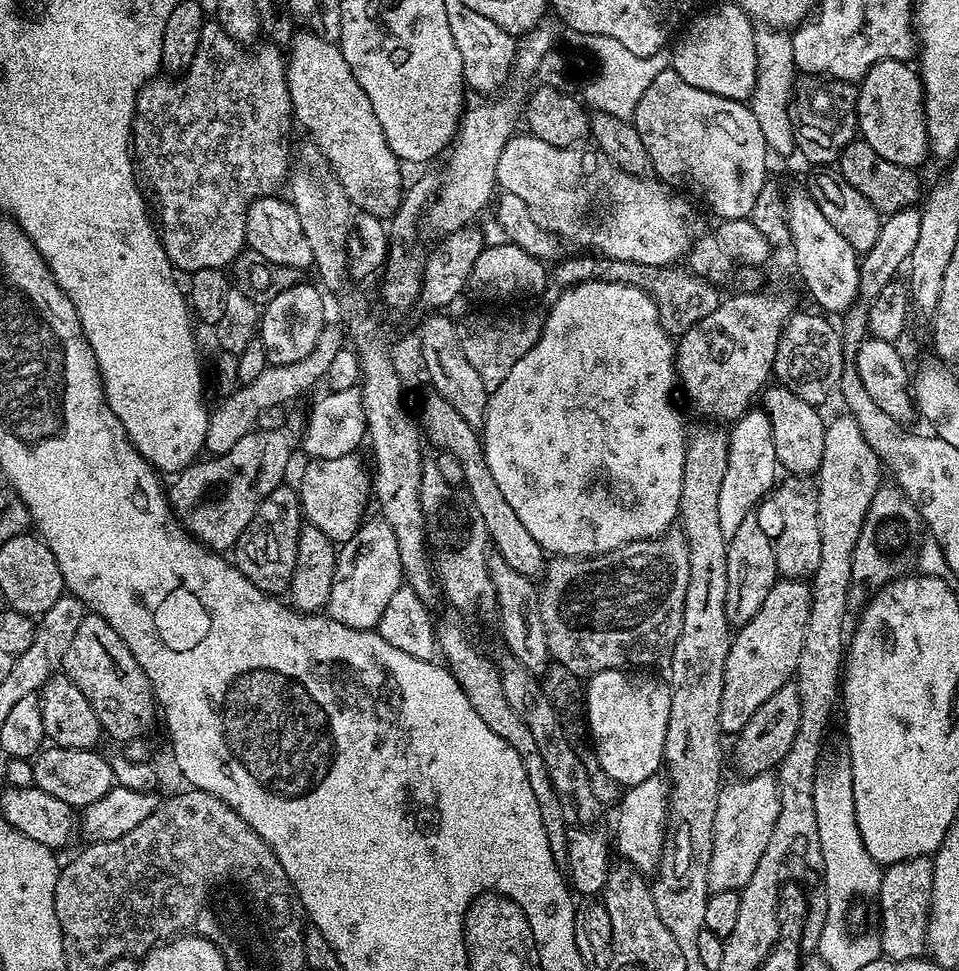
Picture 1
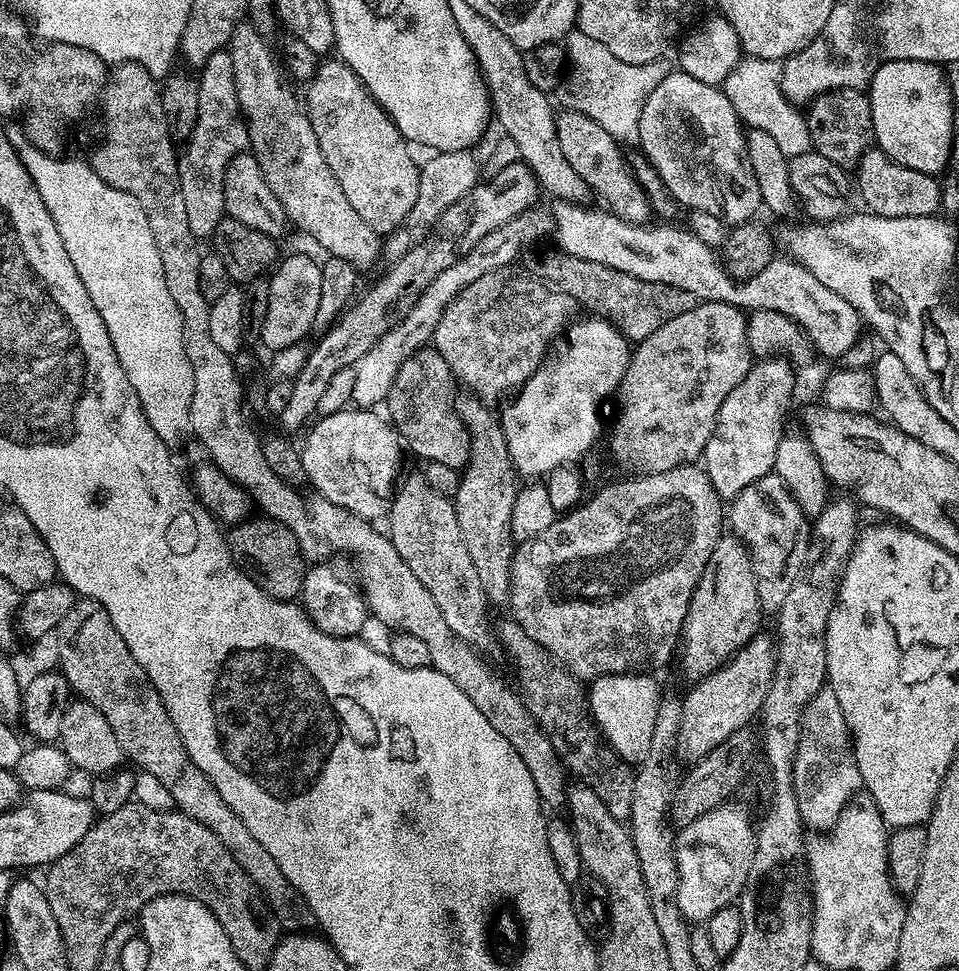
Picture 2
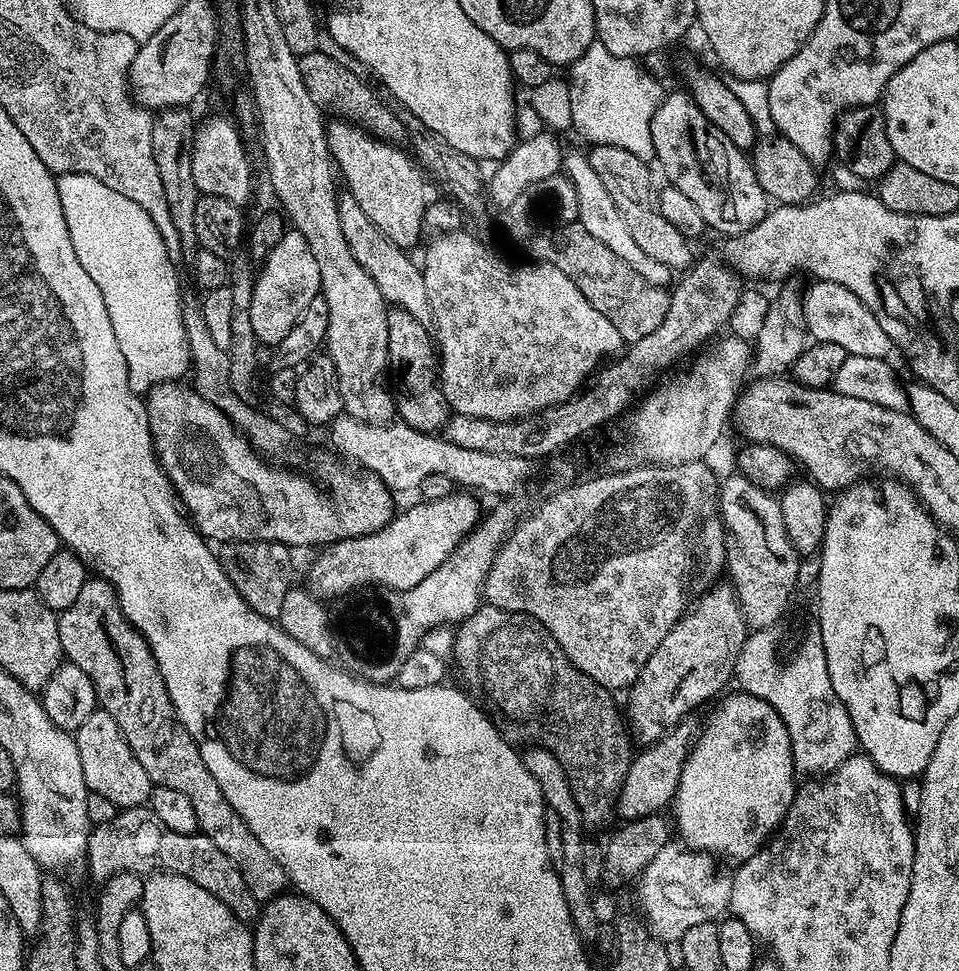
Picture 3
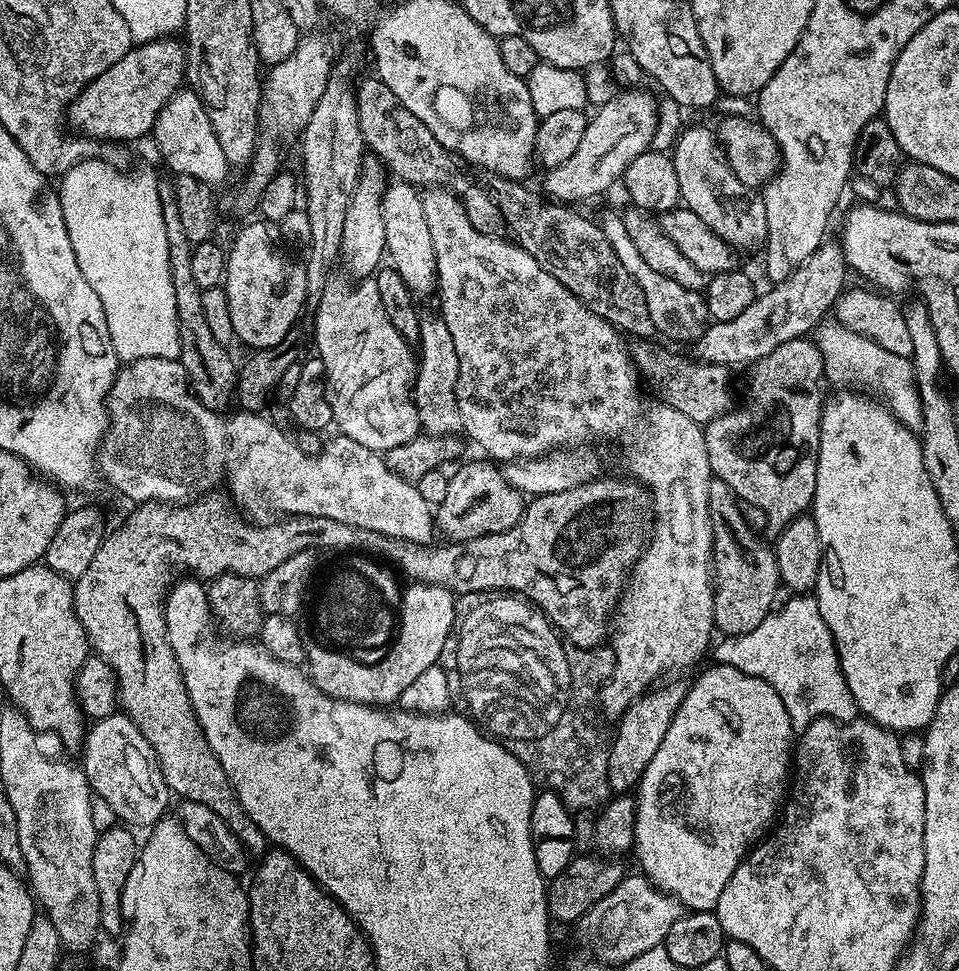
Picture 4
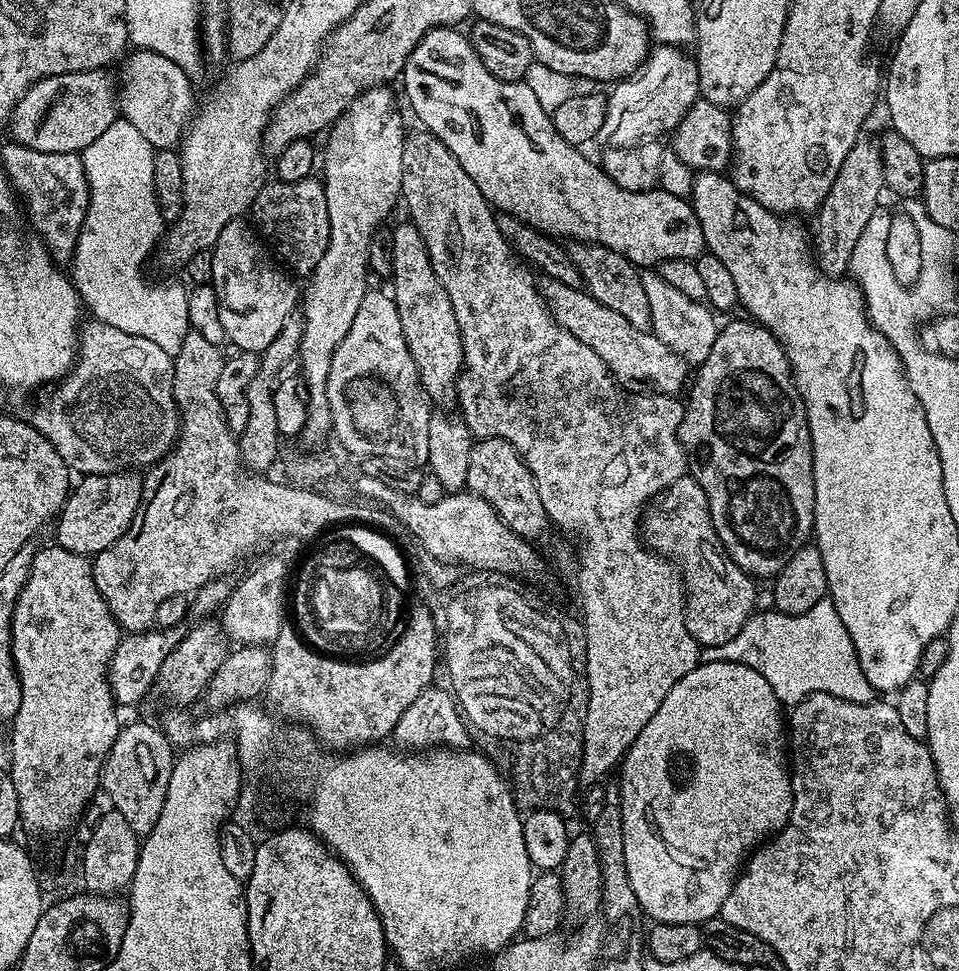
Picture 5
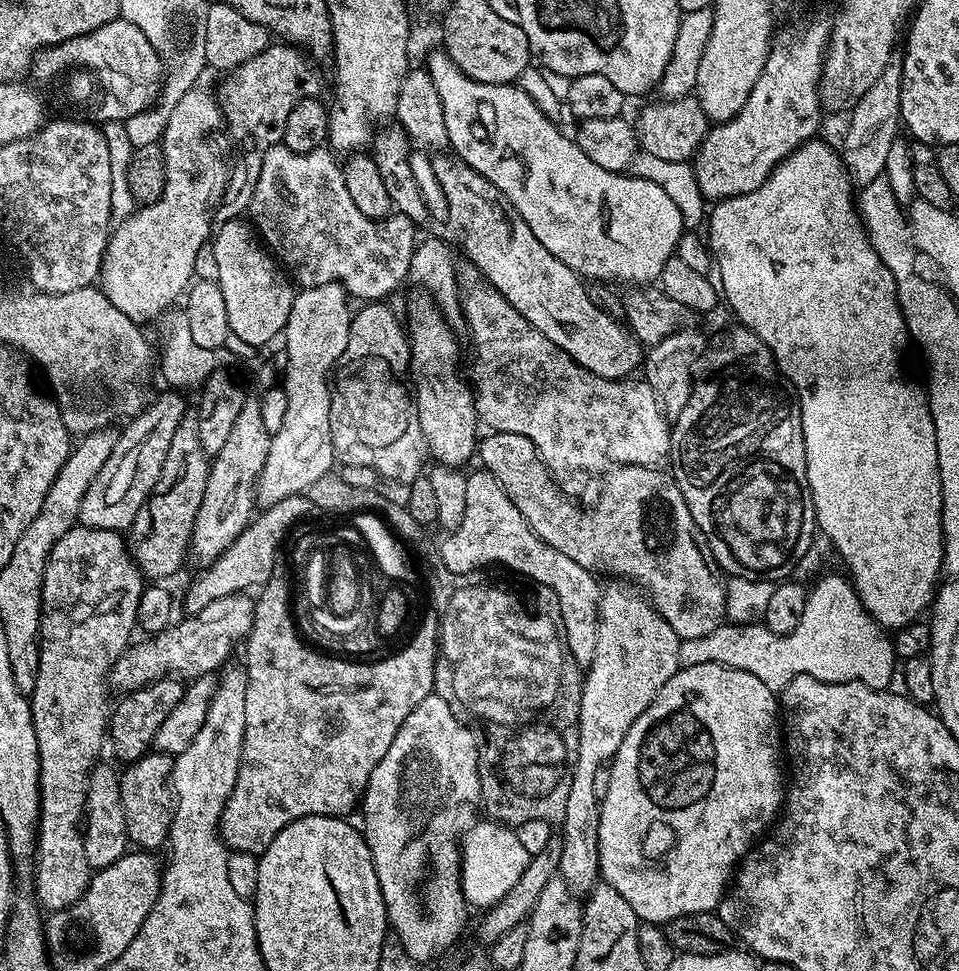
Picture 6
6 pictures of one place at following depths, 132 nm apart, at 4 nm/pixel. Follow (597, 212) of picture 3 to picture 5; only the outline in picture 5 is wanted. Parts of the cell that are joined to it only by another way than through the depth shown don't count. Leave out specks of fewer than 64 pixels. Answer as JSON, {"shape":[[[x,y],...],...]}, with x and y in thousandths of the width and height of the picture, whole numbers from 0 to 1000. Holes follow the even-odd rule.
{"shape":[[[672,278],[667,280],[667,289],[674,299],[676,318],[680,327],[679,342],[686,348],[686,352],[694,352],[699,360],[703,360],[719,377],[729,377],[736,373],[740,360],[745,360],[747,343],[749,341],[748,326],[737,312],[715,307],[708,299],[703,299],[699,290],[688,285],[687,279]]]}

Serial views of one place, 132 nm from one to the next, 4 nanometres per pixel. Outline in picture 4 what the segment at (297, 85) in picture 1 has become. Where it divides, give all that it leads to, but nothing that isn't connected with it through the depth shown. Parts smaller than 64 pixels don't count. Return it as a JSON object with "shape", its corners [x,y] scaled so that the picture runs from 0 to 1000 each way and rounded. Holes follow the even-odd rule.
{"shape":[[[409,187],[400,195],[398,204],[398,233],[403,233],[404,271],[419,285],[419,290],[429,299],[430,304],[441,307],[456,300],[455,267],[453,248],[448,246],[448,232],[440,216],[439,199],[429,189]]]}

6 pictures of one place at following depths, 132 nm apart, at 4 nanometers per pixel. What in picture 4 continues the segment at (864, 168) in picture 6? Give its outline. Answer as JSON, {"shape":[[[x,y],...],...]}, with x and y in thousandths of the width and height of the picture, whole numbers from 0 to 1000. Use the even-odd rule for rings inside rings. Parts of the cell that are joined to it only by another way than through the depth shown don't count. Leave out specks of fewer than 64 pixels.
{"shape":[[[868,245],[860,246],[859,250],[853,253],[853,257],[849,257],[849,262],[845,262],[845,266],[838,273],[825,280],[821,288],[806,291],[802,301],[794,300],[788,309],[782,311],[782,315],[778,319],[774,319],[774,323],[770,323],[770,327],[765,327],[761,332],[739,333],[730,345],[730,349],[725,351],[725,370],[736,375],[754,375],[756,377],[773,375],[773,377],[779,377],[785,375],[787,371],[795,370],[799,365],[811,360],[811,356],[815,356],[815,352],[842,347],[843,341],[853,337],[855,329],[862,321],[864,324],[871,318],[873,309],[881,300],[880,287],[883,284],[886,284],[886,277],[880,265],[879,254],[873,248],[871,251]]]}

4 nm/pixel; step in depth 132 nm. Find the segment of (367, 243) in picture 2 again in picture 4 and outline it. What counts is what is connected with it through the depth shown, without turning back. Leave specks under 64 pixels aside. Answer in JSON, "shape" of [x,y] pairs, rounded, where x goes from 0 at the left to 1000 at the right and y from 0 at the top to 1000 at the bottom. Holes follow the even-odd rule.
{"shape":[[[443,320],[438,326],[438,353],[436,355],[436,374],[430,401],[430,413],[436,422],[436,435],[439,442],[448,449],[466,449],[479,446],[482,442],[482,426],[478,426],[475,394],[478,393],[478,364],[473,357],[473,347],[469,345],[469,336],[465,336],[458,320]]]}

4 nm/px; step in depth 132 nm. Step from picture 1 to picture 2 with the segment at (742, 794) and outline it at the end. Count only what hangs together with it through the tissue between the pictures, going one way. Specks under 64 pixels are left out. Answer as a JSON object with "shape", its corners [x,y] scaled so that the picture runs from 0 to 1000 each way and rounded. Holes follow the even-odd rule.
{"shape":[[[763,831],[740,834],[704,858],[705,895],[709,897],[707,933],[718,950],[736,950],[749,937],[767,931],[780,911],[780,901],[786,892],[789,854],[778,833]]]}

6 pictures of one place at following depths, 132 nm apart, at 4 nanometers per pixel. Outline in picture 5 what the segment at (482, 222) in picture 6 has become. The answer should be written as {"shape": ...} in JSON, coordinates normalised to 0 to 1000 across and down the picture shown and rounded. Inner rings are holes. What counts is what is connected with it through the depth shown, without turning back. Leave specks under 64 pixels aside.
{"shape":[[[571,286],[566,290],[568,292],[562,294],[563,303],[581,334],[594,340],[594,344],[599,344],[603,352],[615,356],[615,360],[619,360],[619,365],[628,369],[628,373],[638,385],[638,390],[652,404],[668,408],[708,409],[714,403],[719,376],[707,364],[699,360],[694,352],[686,352],[679,340],[657,336],[657,332],[653,332],[649,323],[636,319],[636,315],[628,315],[628,311],[613,304],[612,300],[590,295],[579,286]]]}

